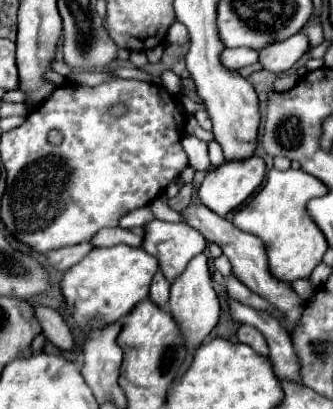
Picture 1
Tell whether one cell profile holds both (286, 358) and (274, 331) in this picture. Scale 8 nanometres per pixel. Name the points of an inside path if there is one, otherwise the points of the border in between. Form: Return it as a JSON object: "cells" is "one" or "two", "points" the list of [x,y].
{"cells":"one","points":[[286,351]]}

